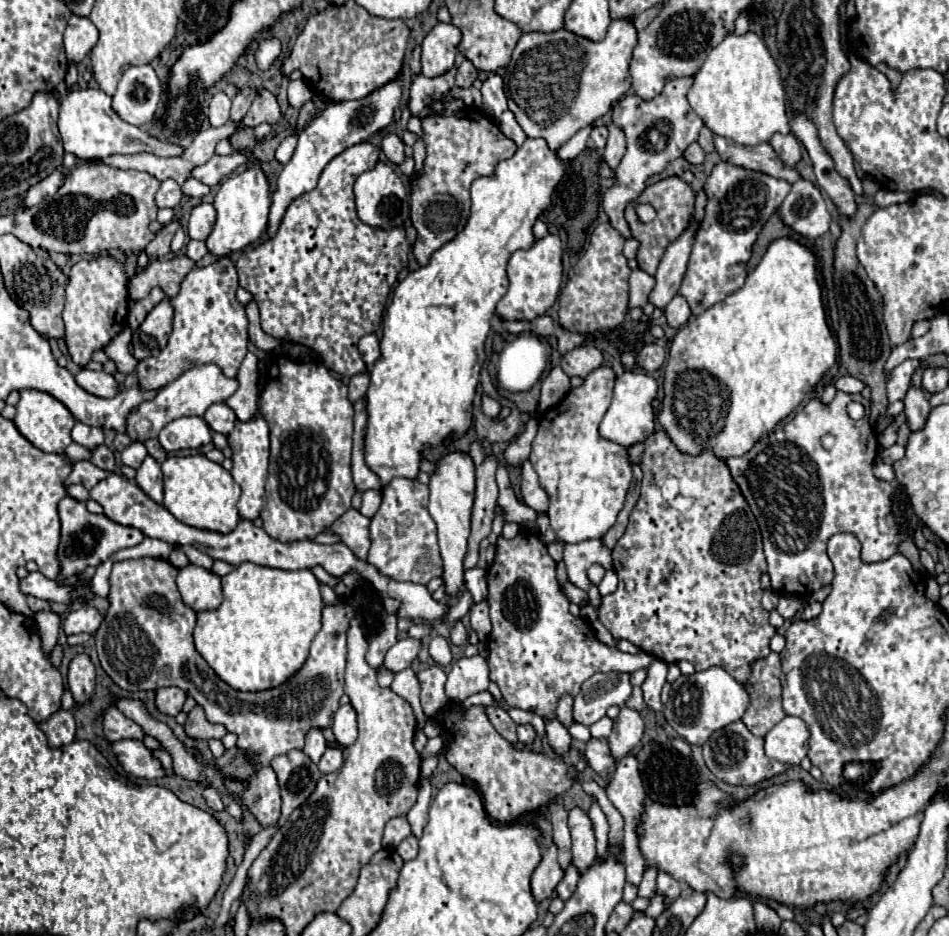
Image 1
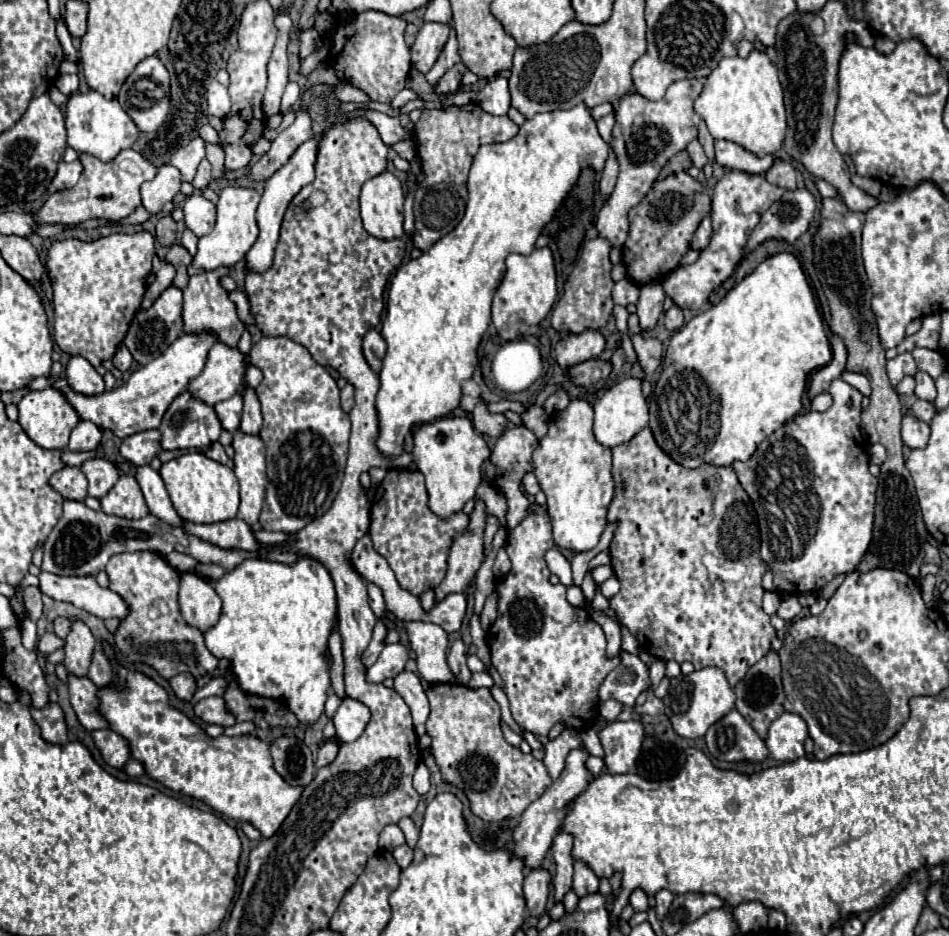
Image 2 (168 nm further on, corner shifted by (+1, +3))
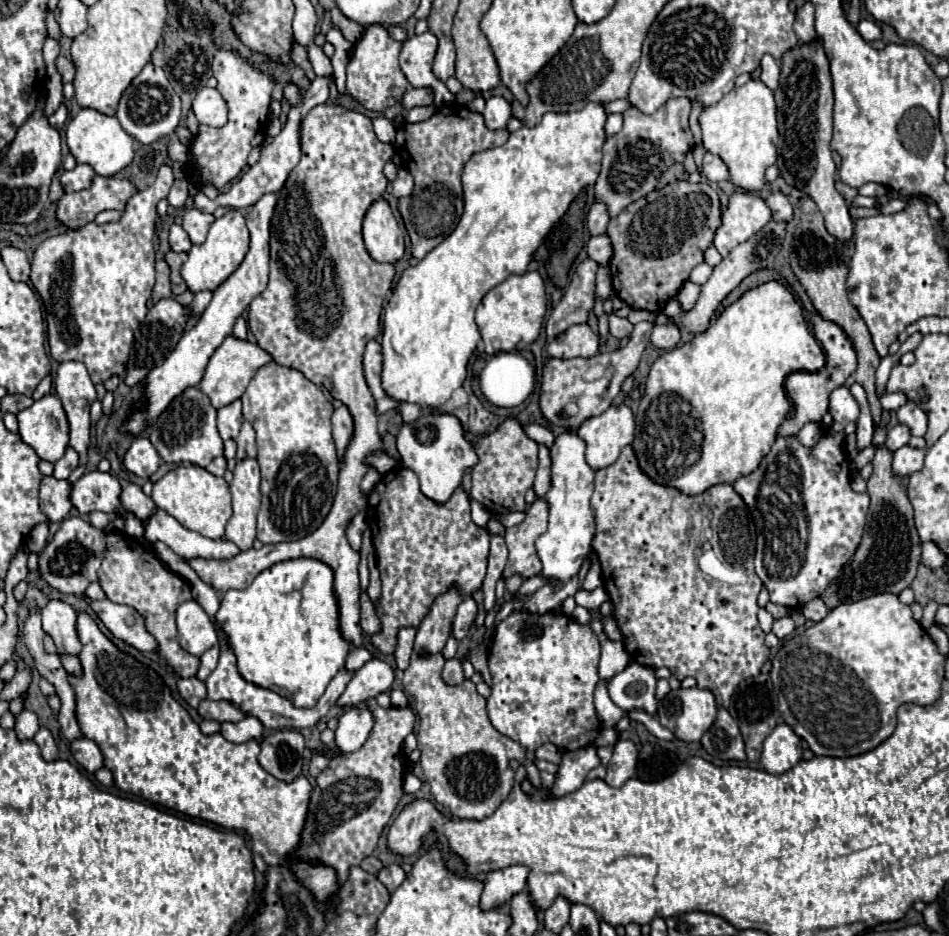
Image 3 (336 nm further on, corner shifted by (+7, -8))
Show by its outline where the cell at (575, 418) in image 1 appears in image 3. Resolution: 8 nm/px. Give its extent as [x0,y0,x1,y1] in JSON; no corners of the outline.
[536,431,594,585]

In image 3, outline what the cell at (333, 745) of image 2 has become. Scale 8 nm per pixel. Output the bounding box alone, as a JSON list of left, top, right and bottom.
[308,753,328,777]

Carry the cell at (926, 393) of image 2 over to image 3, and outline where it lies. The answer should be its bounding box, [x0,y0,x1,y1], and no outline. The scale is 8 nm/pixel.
[898,401,928,435]

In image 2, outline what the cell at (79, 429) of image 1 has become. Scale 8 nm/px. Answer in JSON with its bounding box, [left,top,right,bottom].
[68,420,100,452]

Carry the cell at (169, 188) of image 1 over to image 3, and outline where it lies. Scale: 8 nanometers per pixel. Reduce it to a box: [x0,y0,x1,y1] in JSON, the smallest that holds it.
[30,167,174,383]

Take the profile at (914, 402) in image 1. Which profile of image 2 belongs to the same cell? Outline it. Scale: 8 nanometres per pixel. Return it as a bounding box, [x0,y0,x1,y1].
[902,414,930,448]

